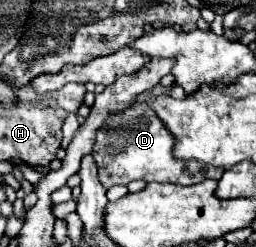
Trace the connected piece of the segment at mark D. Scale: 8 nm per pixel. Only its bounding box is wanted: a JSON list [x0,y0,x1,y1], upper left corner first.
[93,102,181,188]

